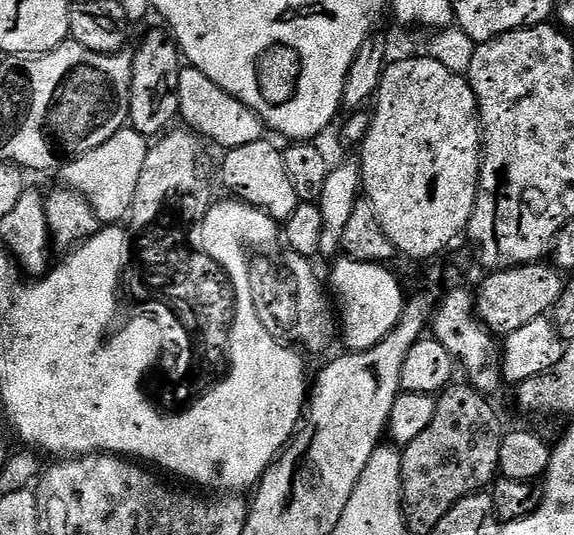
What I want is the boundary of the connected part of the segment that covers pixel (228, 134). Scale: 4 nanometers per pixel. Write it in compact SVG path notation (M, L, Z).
M187 65L180 70L177 97L179 98L178 118L184 119L188 123L184 124L208 144L216 143L217 146L223 147L222 149L232 151L241 145L253 145L257 140L264 138L263 120L254 115L244 103L237 101L237 97L225 93L221 85L209 81L209 77L201 73L201 69Z

